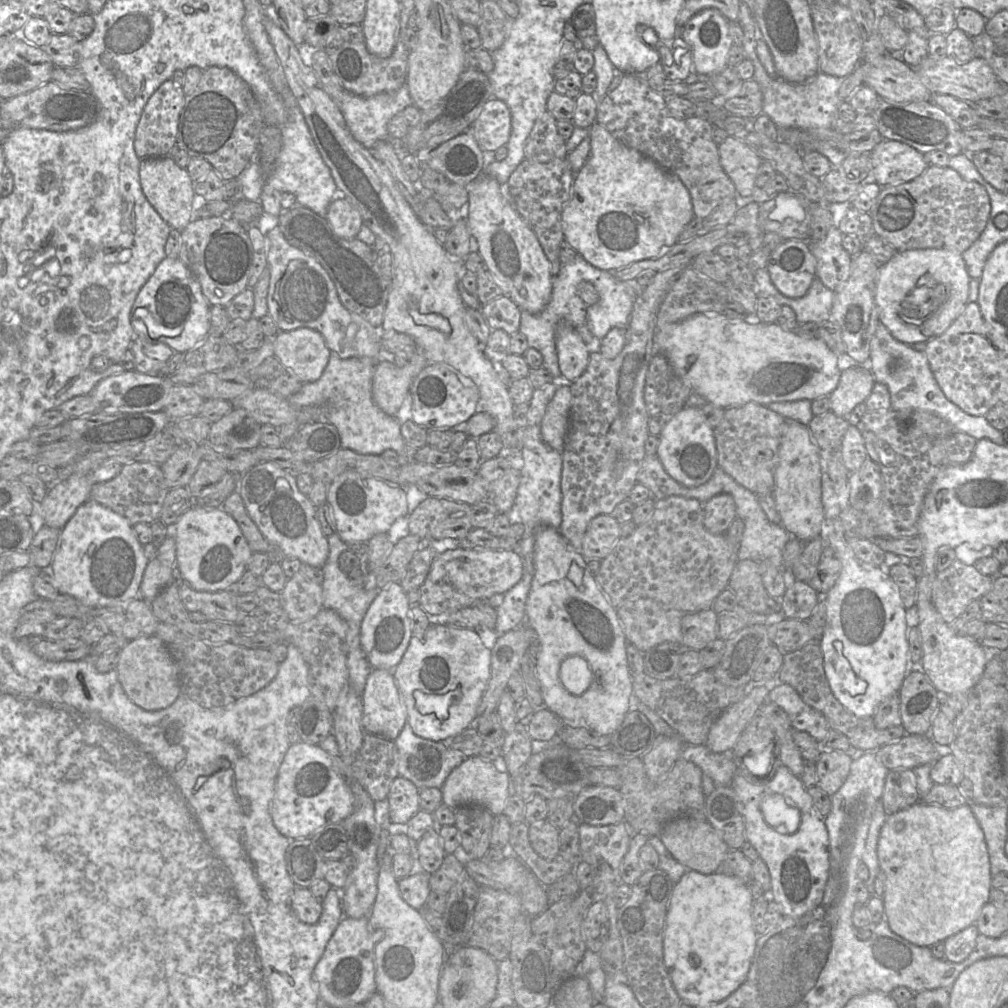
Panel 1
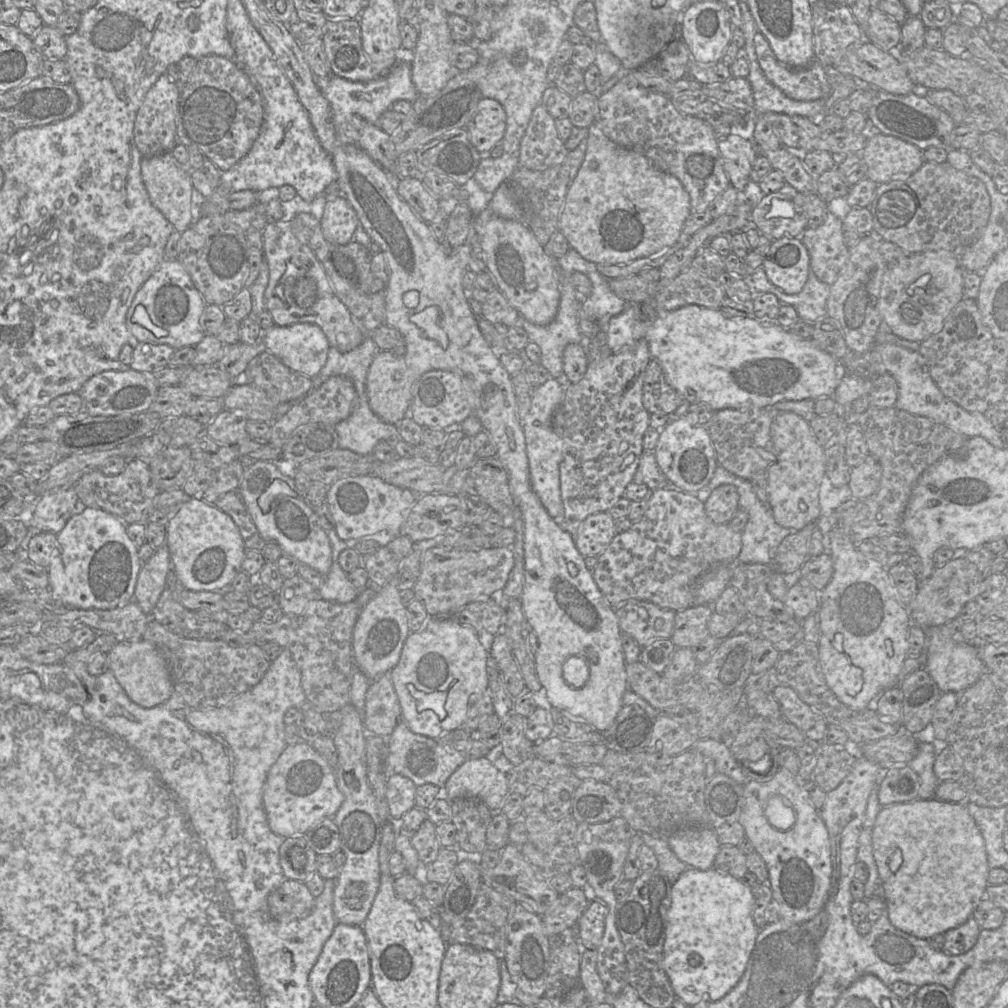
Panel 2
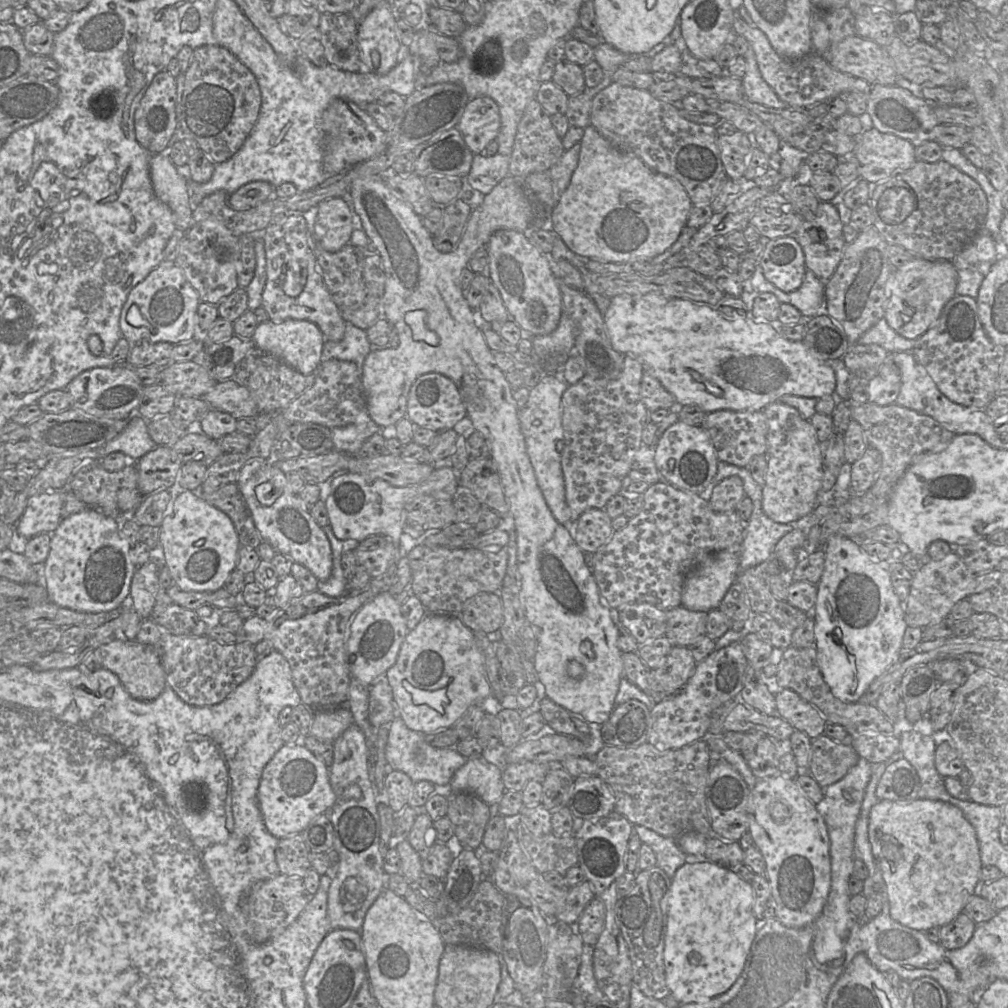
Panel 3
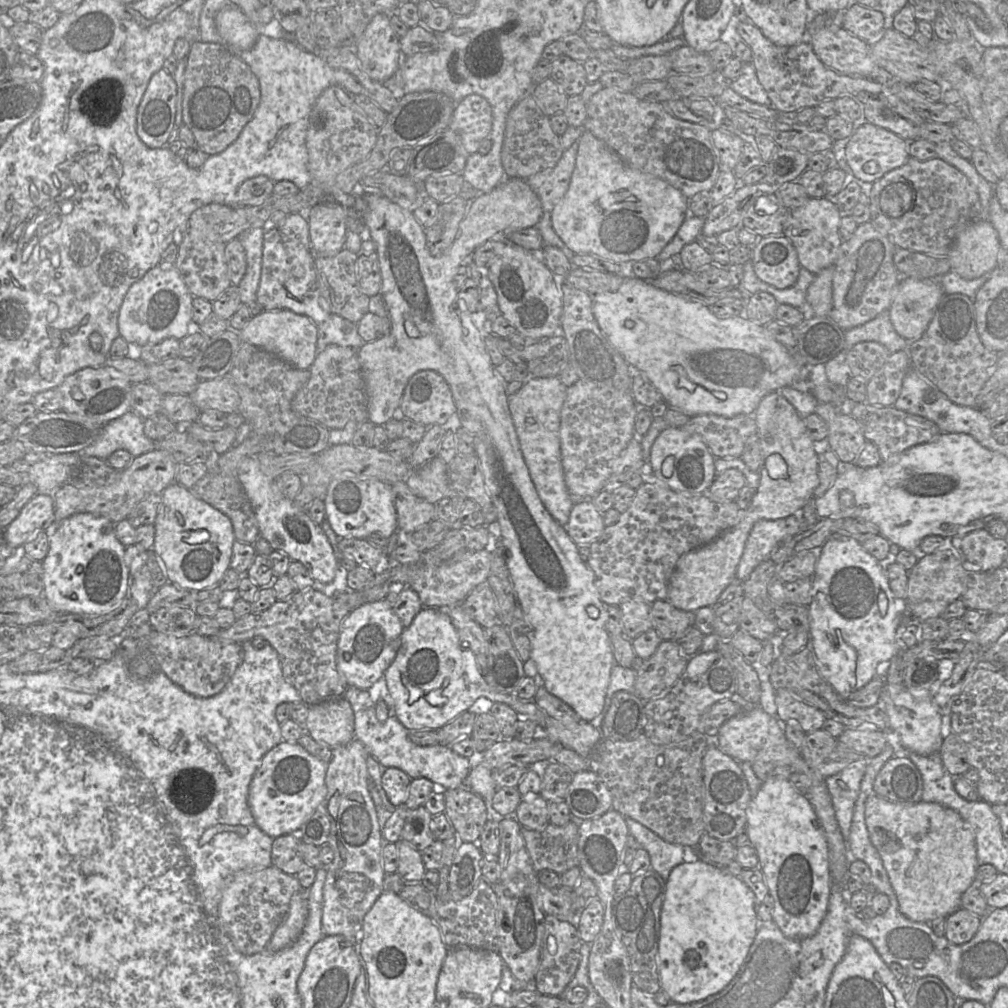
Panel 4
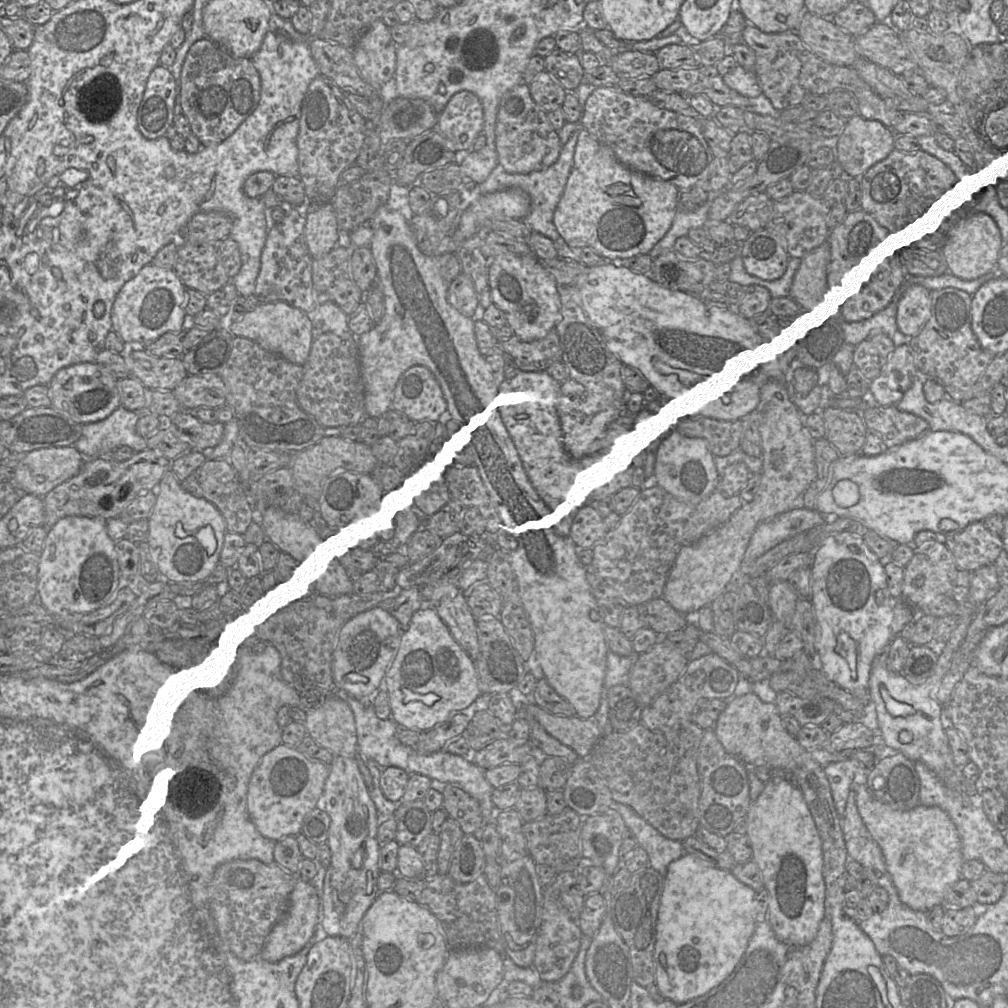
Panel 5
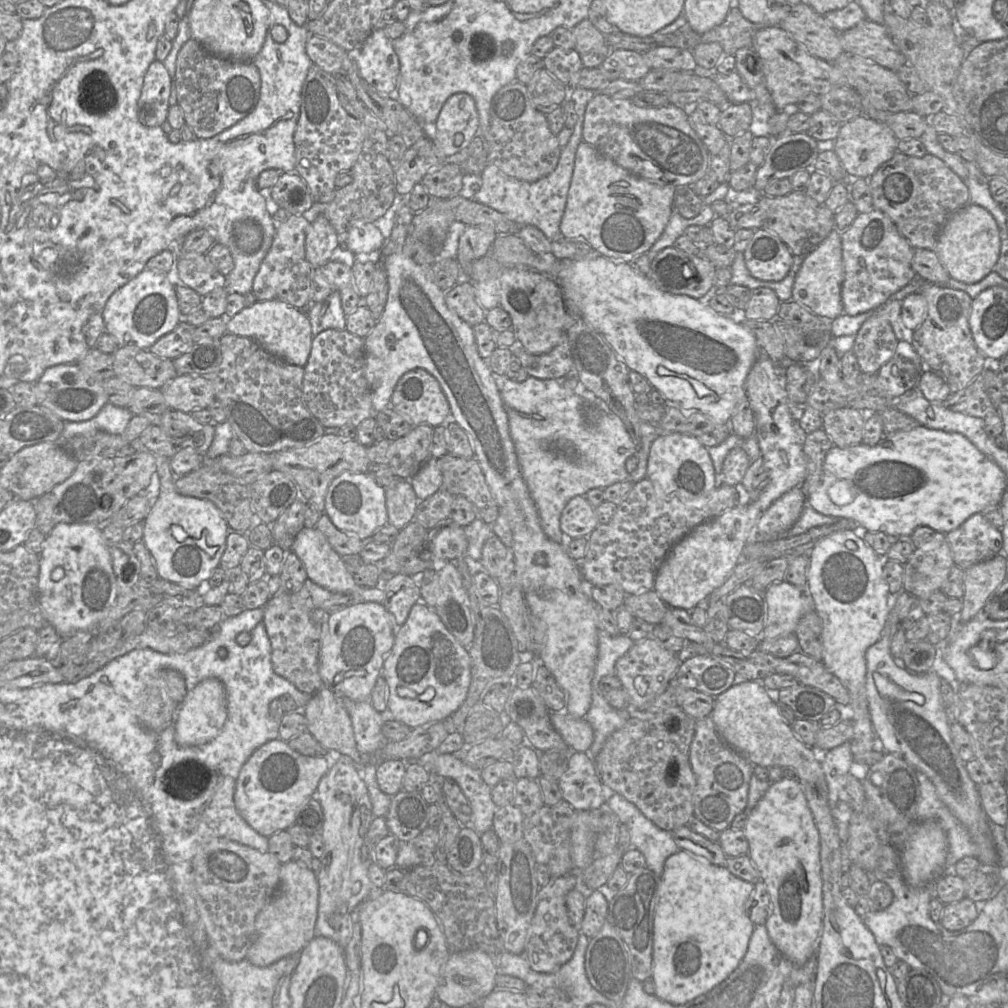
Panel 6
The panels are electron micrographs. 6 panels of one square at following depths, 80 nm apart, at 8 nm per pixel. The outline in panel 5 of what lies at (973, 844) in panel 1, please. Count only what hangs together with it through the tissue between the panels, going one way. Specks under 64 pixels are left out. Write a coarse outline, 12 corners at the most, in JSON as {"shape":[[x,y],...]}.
{"shape":[[852,785],[902,903],[945,903],[964,862],[937,806],[894,810]]}

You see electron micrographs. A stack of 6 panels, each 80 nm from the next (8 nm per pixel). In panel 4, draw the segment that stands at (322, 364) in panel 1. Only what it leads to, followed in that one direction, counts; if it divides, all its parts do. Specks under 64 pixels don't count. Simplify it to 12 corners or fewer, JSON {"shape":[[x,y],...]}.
{"shape":[[287,309],[263,311],[237,333],[301,370],[317,326]]}

